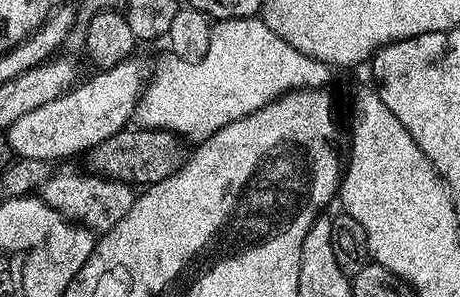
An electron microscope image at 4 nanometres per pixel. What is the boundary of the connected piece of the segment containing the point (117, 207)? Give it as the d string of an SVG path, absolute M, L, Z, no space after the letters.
M95 172L89 174L56 173L41 187L41 197L45 204L62 213L63 217L82 224L92 232L102 232L113 228L133 208L137 197L132 183L120 182L118 178L100 176Z

